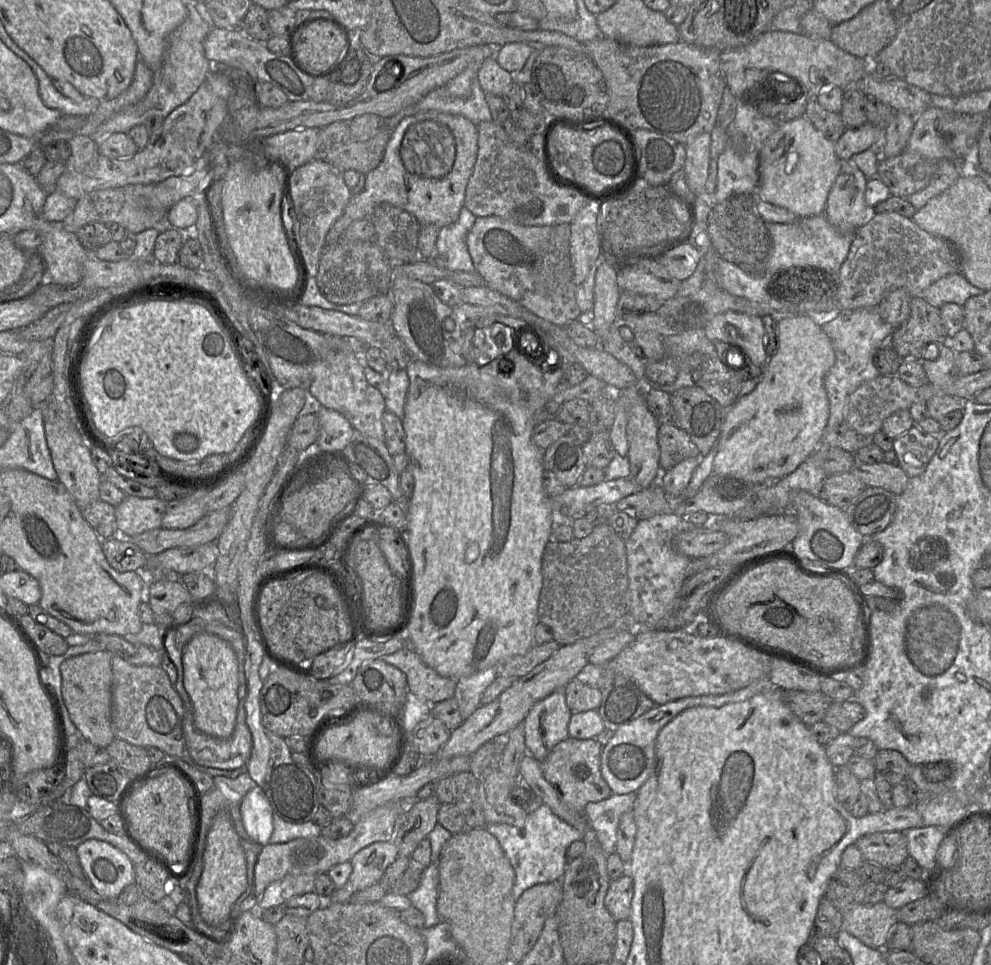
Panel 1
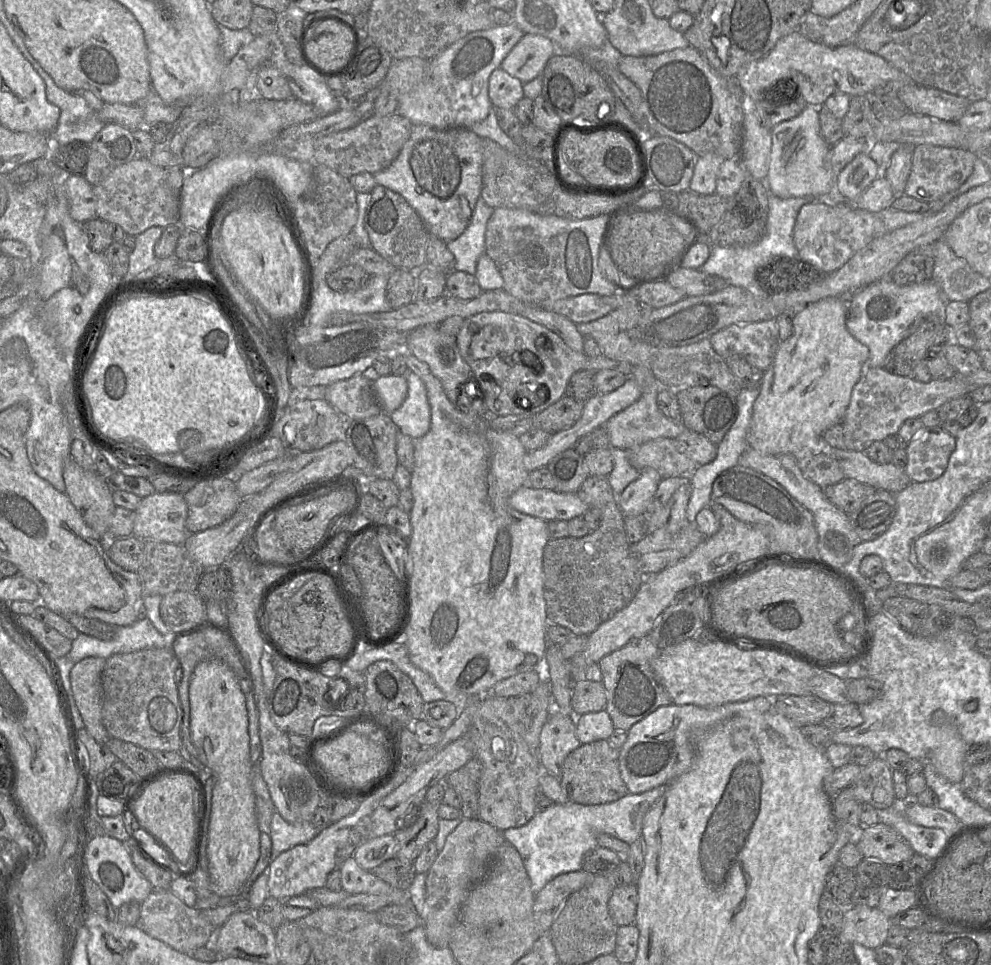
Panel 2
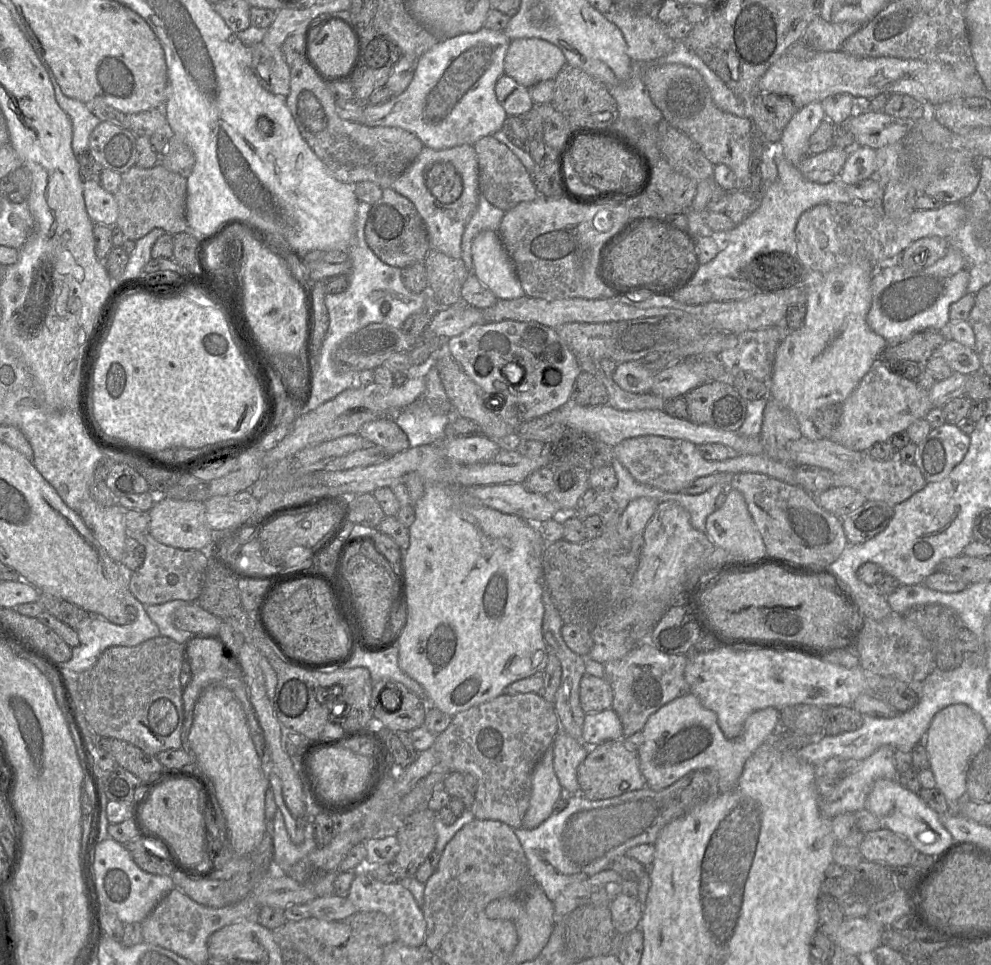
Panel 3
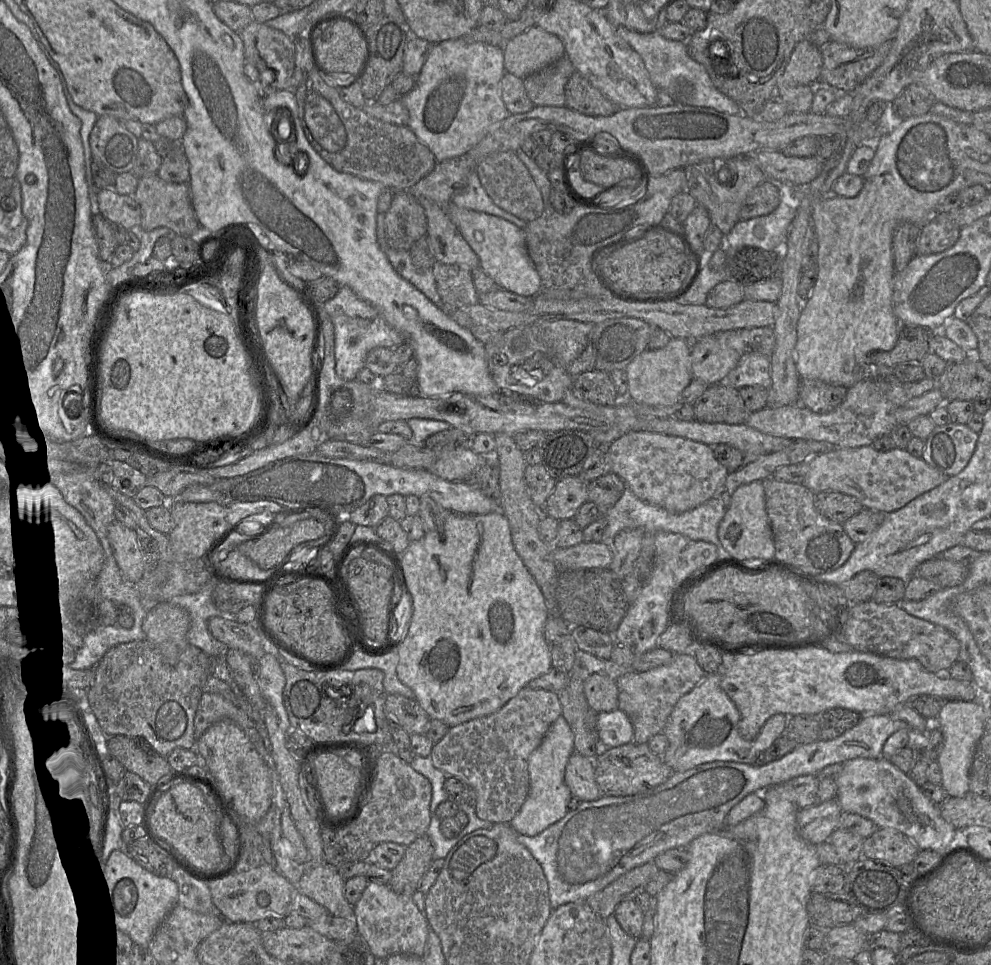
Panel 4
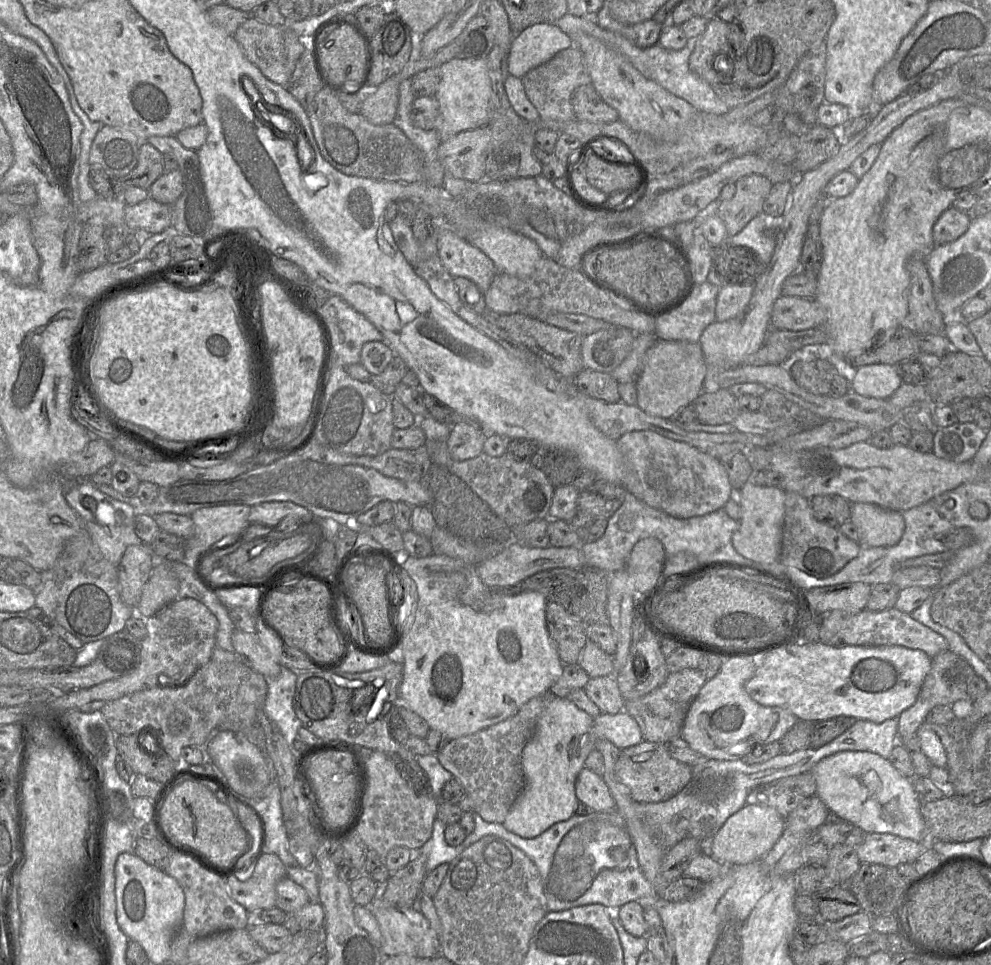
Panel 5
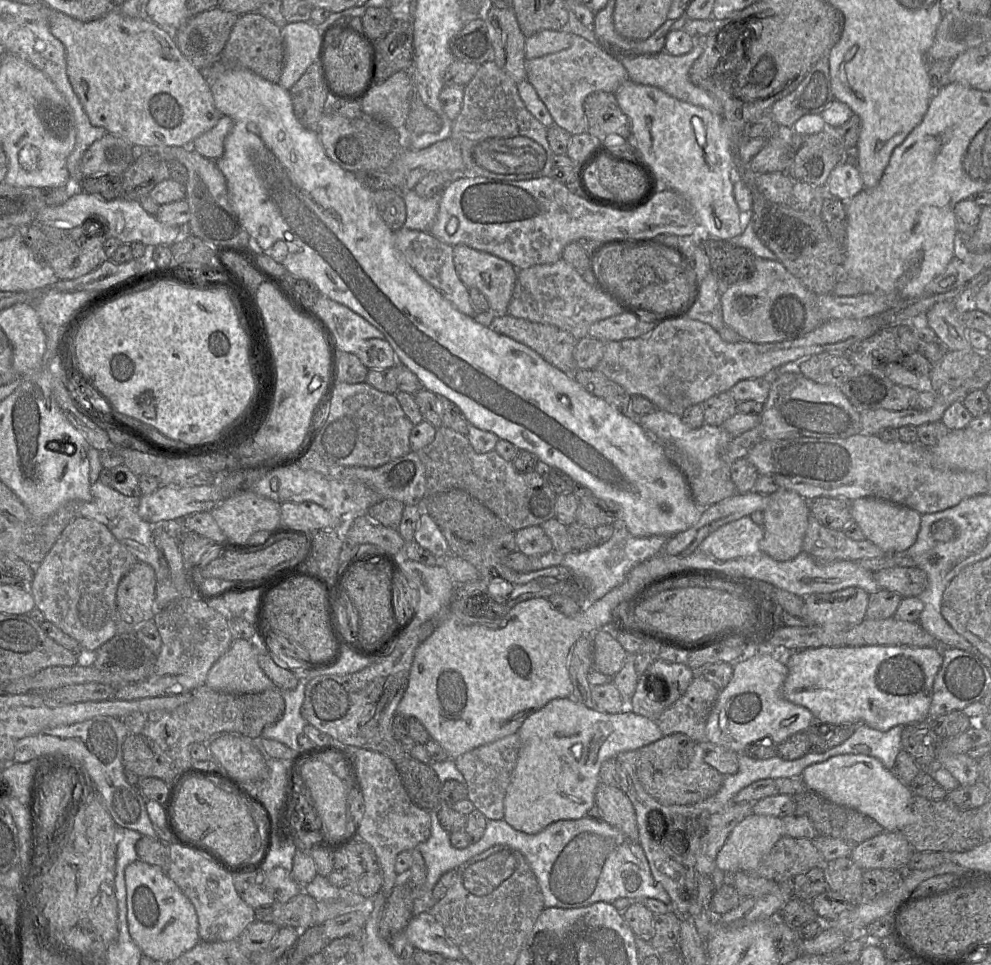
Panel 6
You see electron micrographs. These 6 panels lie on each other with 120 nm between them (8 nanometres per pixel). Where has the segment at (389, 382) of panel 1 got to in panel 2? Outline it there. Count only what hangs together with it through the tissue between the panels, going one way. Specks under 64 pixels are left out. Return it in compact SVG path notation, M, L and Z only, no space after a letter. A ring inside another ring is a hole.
M413 372L407 377L408 391L403 404L390 414L399 431L414 441L425 436L431 426L431 409L423 381Z

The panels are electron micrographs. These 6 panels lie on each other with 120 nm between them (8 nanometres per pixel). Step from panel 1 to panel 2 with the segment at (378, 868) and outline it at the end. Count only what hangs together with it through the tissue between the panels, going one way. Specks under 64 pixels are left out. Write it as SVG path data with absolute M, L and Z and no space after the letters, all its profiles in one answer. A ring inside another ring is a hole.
M393 834L364 841L353 854L355 861L365 871L372 872L385 861L397 855L397 840Z

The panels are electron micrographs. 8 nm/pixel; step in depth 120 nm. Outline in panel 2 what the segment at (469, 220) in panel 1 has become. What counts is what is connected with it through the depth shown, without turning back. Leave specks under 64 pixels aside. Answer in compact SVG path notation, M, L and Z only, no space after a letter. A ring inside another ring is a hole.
M479 197L475 204L469 225L455 240L446 243L454 255L454 270L475 275L477 262L485 252L485 232L494 208Z

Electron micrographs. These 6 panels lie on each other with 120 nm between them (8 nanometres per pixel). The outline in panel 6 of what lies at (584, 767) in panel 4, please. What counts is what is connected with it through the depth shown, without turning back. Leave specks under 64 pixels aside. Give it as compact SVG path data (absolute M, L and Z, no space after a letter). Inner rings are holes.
M600 782L595 792L595 806L602 820L618 829L631 842L639 843L635 809L620 788Z

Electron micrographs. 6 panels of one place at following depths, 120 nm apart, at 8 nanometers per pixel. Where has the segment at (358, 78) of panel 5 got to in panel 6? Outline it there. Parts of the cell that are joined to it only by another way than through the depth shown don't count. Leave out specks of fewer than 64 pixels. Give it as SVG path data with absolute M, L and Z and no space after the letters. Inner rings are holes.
M334 29L330 32L333 41L327 44L324 65L327 79L333 90L349 94L362 95L368 88L371 79L372 53L368 45L355 33Z

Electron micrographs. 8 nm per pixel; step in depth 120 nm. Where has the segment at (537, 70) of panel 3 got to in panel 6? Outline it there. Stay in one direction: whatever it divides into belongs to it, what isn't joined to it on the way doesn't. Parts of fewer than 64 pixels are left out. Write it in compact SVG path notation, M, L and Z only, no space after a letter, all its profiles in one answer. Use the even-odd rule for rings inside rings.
M543 30L526 38L525 59L531 60L565 50L571 46L573 37L567 30Z

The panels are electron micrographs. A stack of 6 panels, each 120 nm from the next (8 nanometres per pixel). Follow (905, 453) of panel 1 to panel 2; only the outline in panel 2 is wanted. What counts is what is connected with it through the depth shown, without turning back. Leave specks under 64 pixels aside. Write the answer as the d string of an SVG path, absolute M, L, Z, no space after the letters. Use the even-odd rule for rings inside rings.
M940 426L922 430L905 445L906 472L912 482L938 479L945 472L956 447L956 438Z

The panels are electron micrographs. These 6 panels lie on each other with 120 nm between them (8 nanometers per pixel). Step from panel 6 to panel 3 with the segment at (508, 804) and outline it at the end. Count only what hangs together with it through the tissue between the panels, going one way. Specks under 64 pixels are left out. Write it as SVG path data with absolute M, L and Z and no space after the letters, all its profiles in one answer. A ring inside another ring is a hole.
M611 708L585 716L582 736L584 744L596 746L608 740L618 740L624 737L621 721ZM550 746L535 766L532 774L532 792L522 827L533 829L554 813L563 789L553 767L553 749Z

